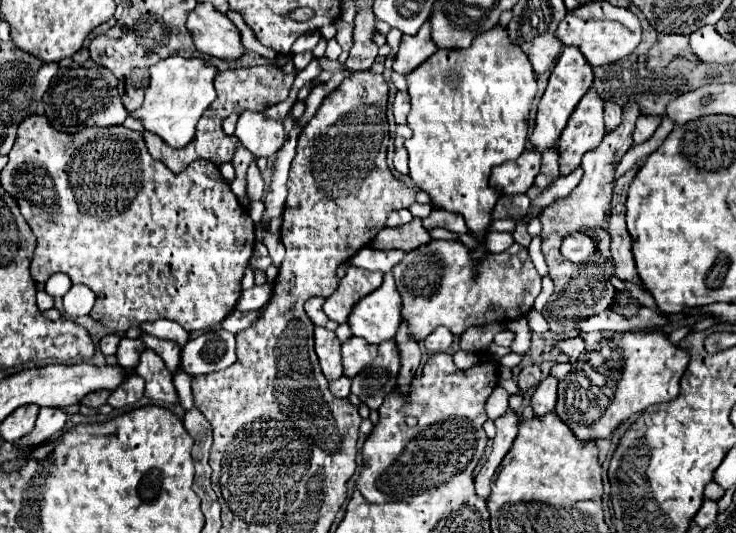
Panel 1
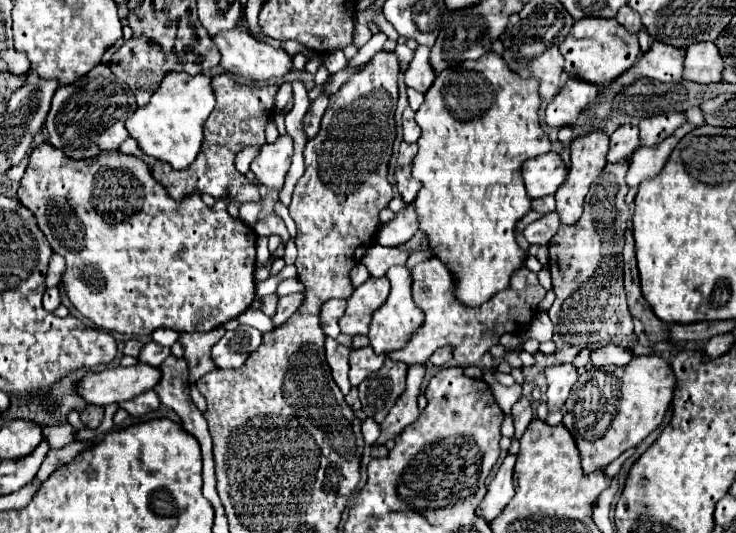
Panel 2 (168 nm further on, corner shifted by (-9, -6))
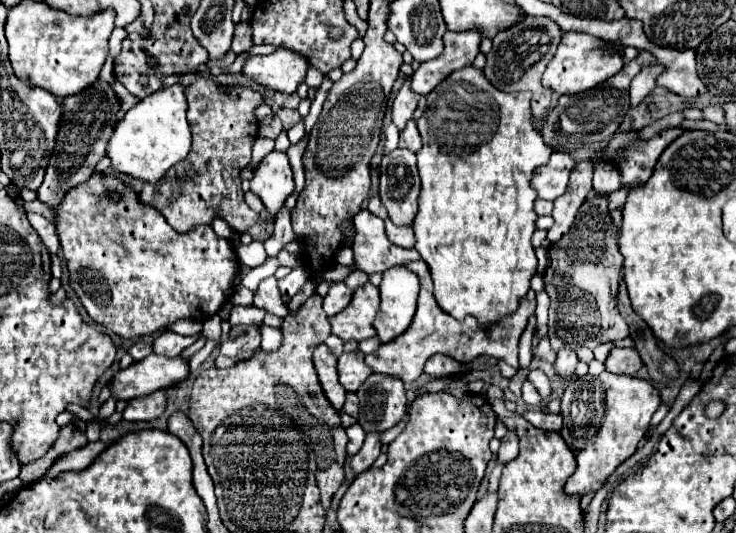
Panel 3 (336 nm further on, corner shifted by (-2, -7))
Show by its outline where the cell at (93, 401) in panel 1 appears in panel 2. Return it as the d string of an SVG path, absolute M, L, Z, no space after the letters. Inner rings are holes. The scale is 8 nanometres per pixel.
M88 404L88 406L82 410L80 420L84 422L84 426L86 426L86 428L94 430L94 428L98 428L98 426L100 426L102 416L104 416L104 408L102 408L102 406L92 406L92 404Z

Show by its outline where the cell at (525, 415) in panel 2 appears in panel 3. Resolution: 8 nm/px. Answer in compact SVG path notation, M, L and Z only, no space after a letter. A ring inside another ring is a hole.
M507 431L507 435L501 439L501 449L499 449L499 453L497 453L497 461L507 463L507 461L515 459L517 453L519 453L519 443L517 443L517 441L519 441L519 439L517 439L515 431Z

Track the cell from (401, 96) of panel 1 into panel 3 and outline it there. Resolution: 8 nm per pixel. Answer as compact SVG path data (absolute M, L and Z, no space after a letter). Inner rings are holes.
M415 121L407 123L407 127L399 135L401 135L399 147L405 147L405 149L411 149L411 151L417 151L421 147L421 137L419 137L419 131L415 127Z

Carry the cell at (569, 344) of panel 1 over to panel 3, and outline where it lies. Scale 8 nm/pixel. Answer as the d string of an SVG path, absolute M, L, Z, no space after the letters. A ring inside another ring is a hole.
M611 349L611 353L605 359L605 369L611 373L625 373L625 375L635 375L637 369L641 367L641 357L635 349Z

